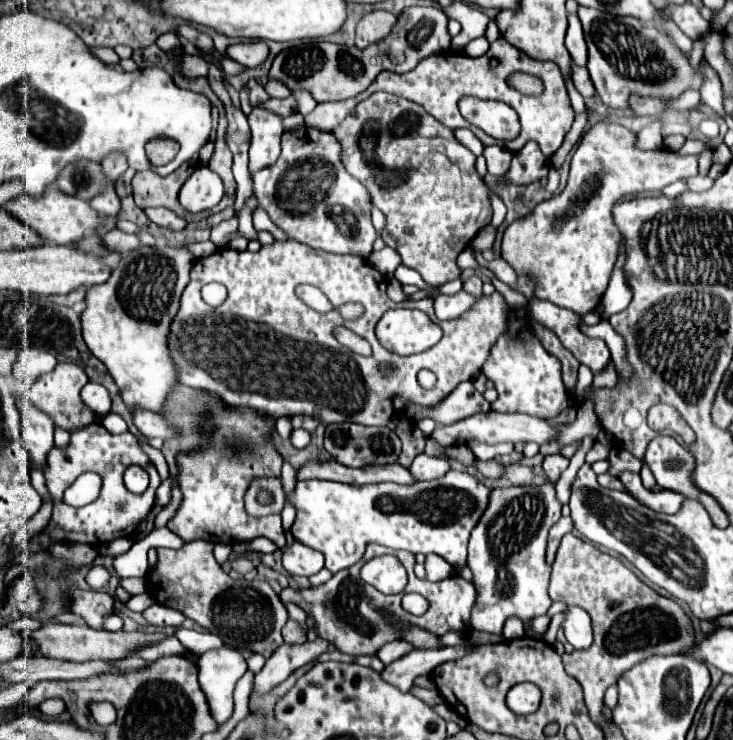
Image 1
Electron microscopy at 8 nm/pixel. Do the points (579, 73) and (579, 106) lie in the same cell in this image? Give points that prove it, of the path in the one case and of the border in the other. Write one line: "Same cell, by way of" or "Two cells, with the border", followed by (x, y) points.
Two cells, with the border (569, 76), (579, 94), (585, 99)

